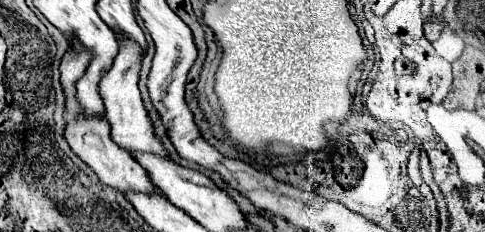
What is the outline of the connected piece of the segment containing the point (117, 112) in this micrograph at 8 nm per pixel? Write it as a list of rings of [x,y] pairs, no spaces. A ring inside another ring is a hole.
[[[116,32],[116,40],[120,44],[116,62],[112,62],[112,66],[108,66],[108,70],[104,70],[104,78],[100,78],[100,96],[104,98],[106,118],[112,126],[112,140],[126,152],[142,150],[142,152],[152,152],[152,154],[166,158],[162,142],[154,136],[152,122],[148,118],[148,112],[142,104],[142,96],[138,90],[138,70],[140,70],[142,50],[124,32]]]

